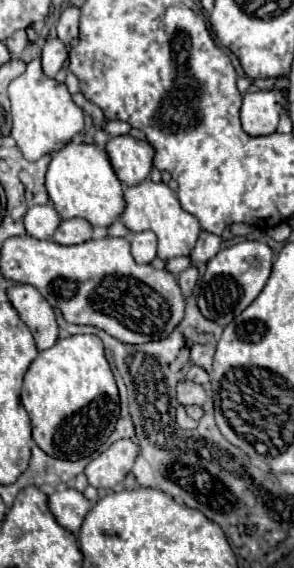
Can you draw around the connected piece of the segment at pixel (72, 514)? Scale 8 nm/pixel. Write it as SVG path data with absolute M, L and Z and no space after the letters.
M68 487L64 491L50 493L48 505L50 505L50 511L56 517L58 525L62 525L74 537L78 537L80 525L92 507L92 503L80 491L72 489L72 487Z

